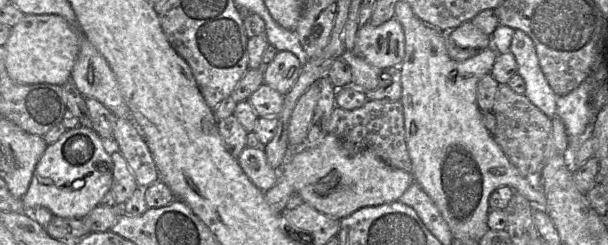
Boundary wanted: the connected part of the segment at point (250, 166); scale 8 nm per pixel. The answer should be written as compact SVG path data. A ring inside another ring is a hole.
M245 147L237 158L248 179L261 191L266 192L278 180L278 170L272 168L262 148Z

